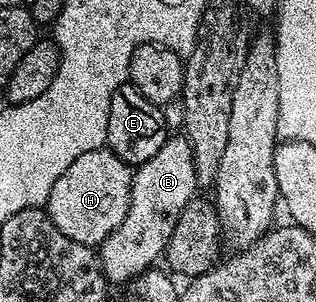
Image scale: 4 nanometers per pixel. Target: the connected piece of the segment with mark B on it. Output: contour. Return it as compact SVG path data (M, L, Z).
M170 135L159 154L136 165L127 214L123 222L119 222L117 229L99 245L99 259L106 281L113 283L114 280L115 283L124 285L162 259L171 238L171 230L175 230L179 214L183 214L189 201L194 199L193 190L197 190L198 186L191 146L184 135Z

